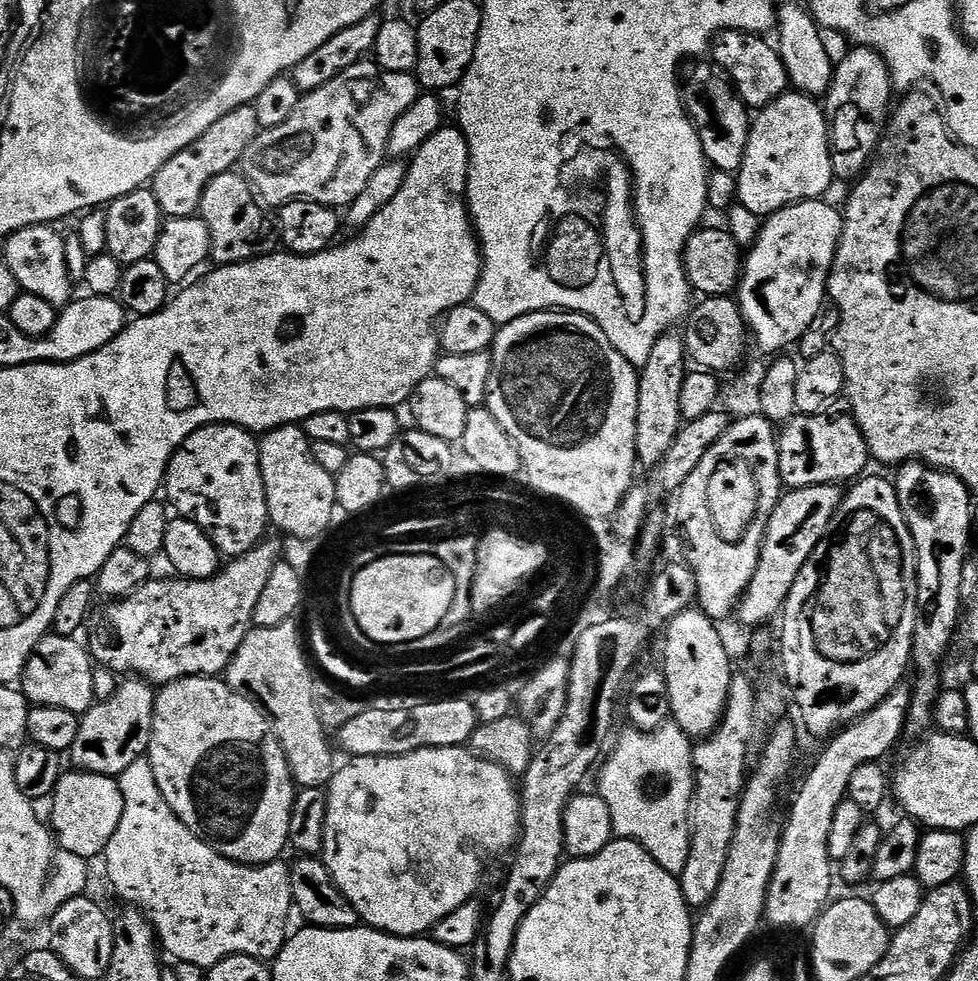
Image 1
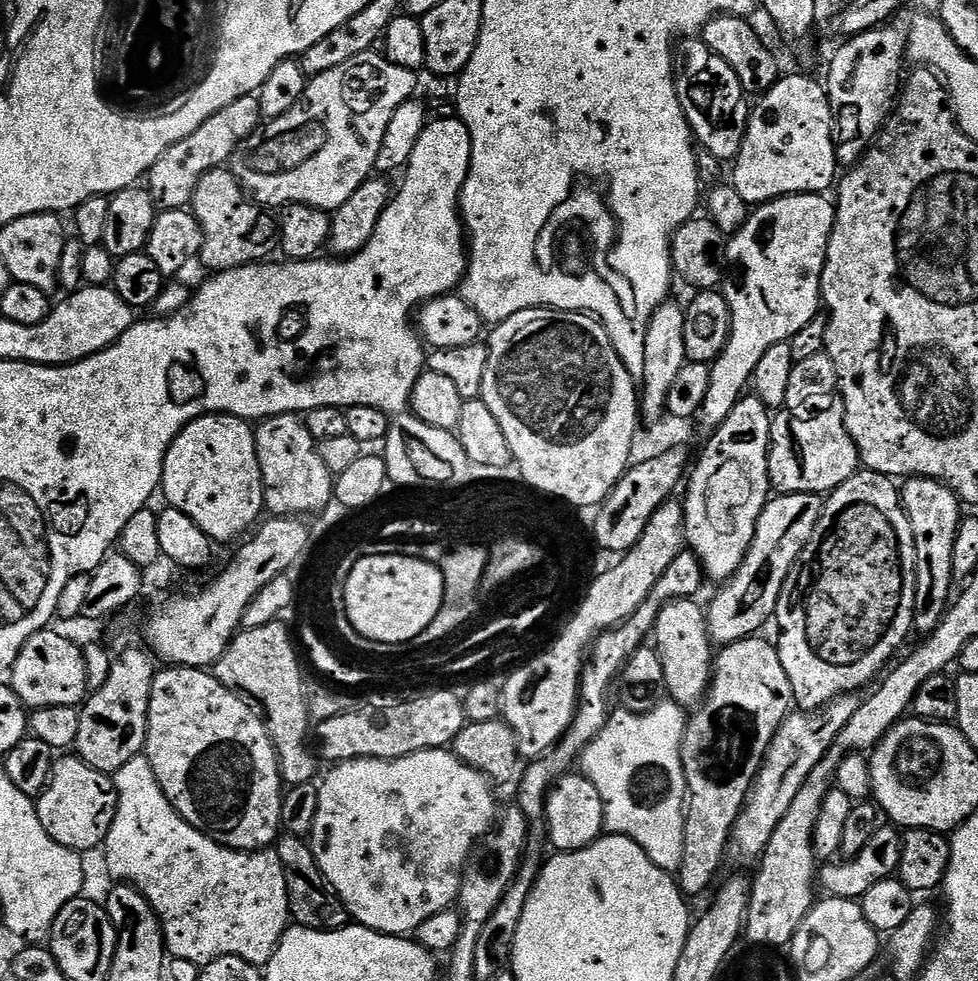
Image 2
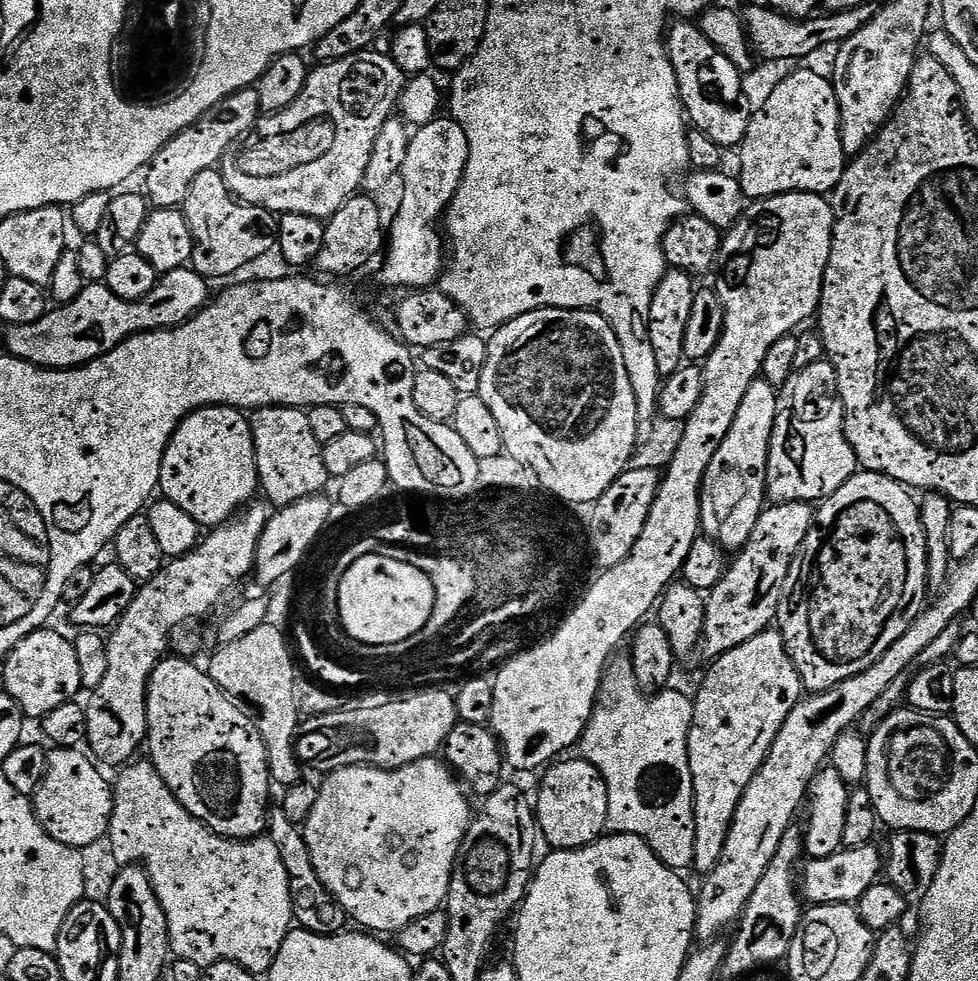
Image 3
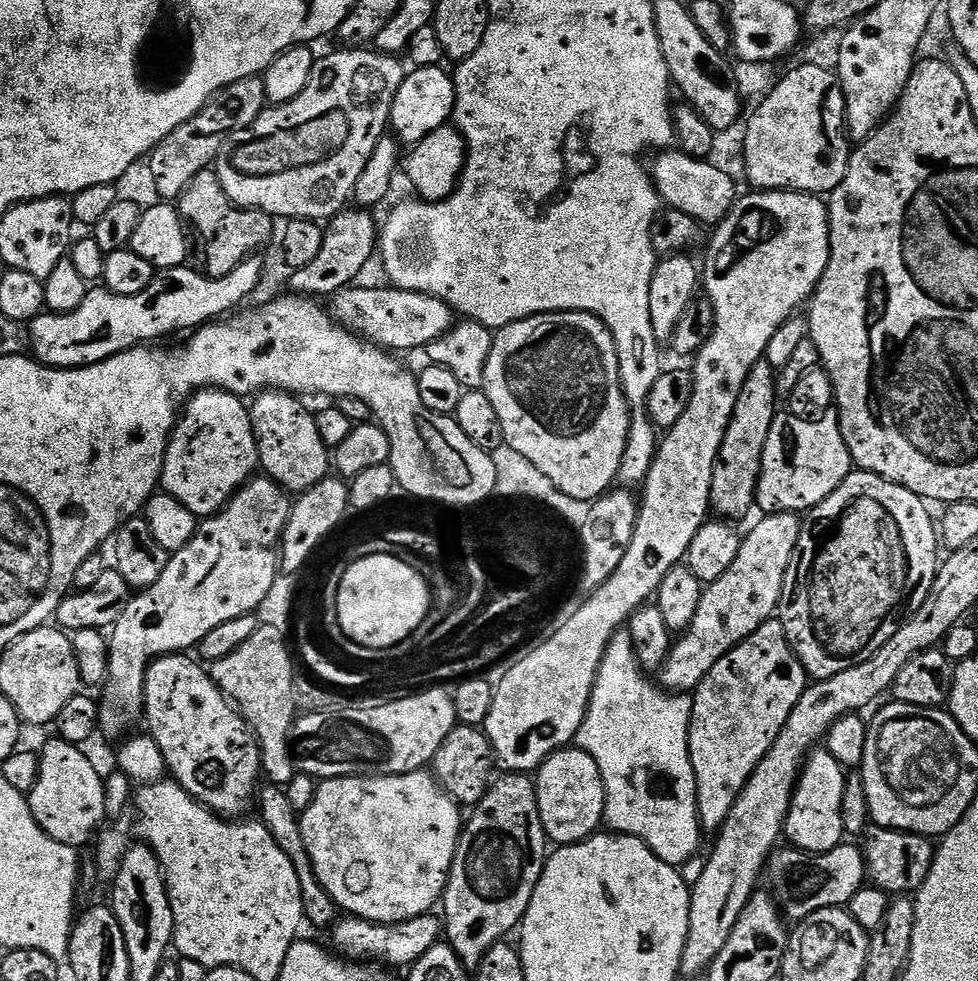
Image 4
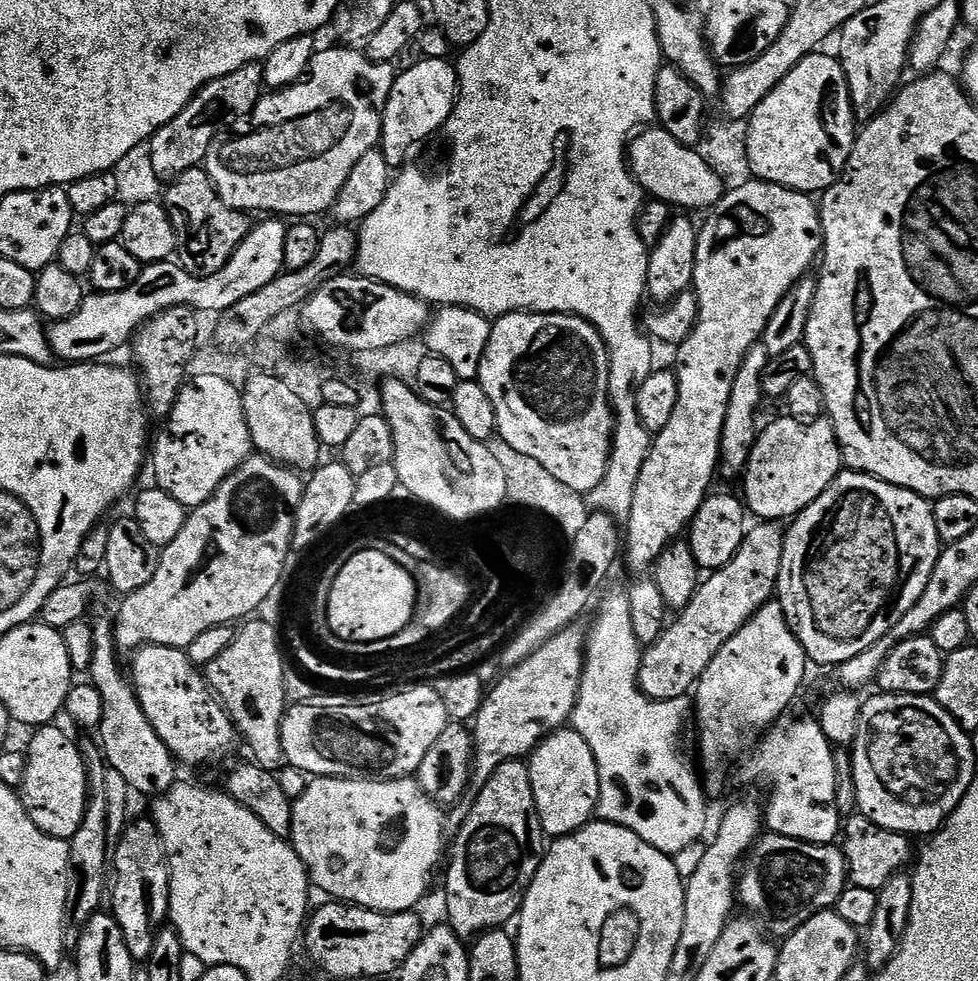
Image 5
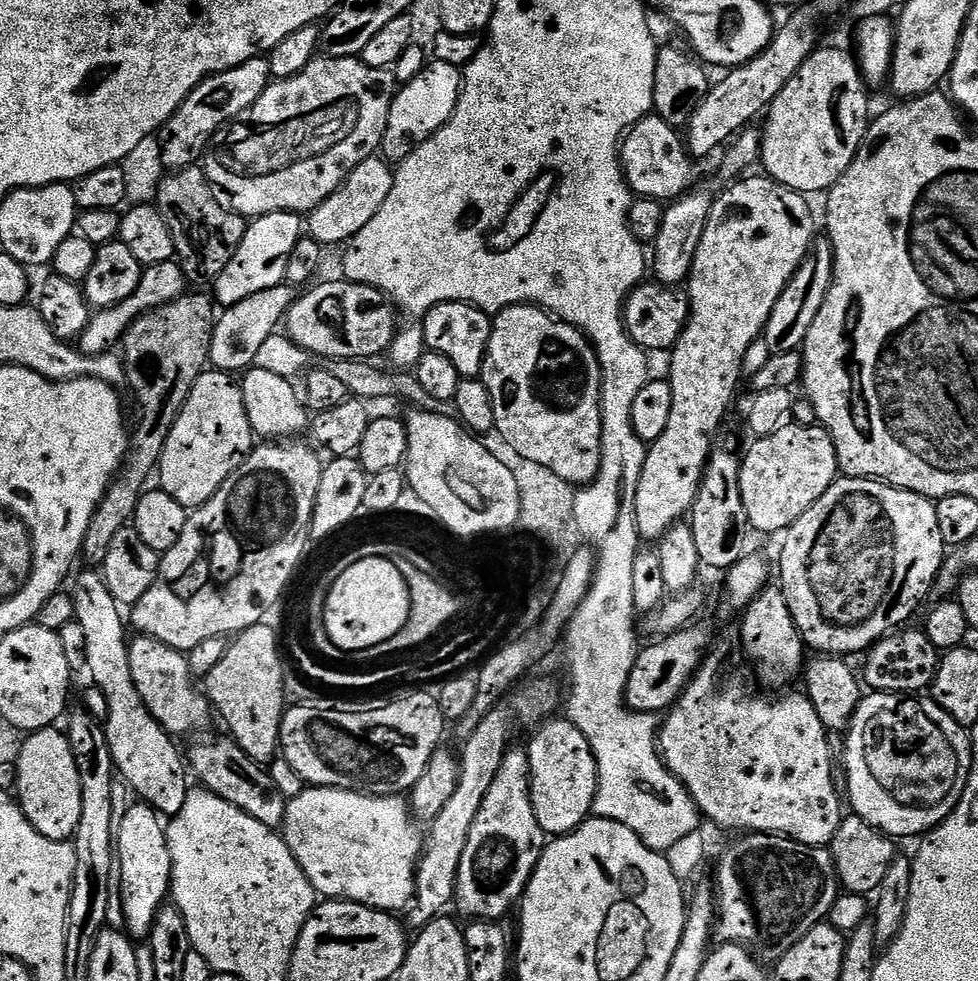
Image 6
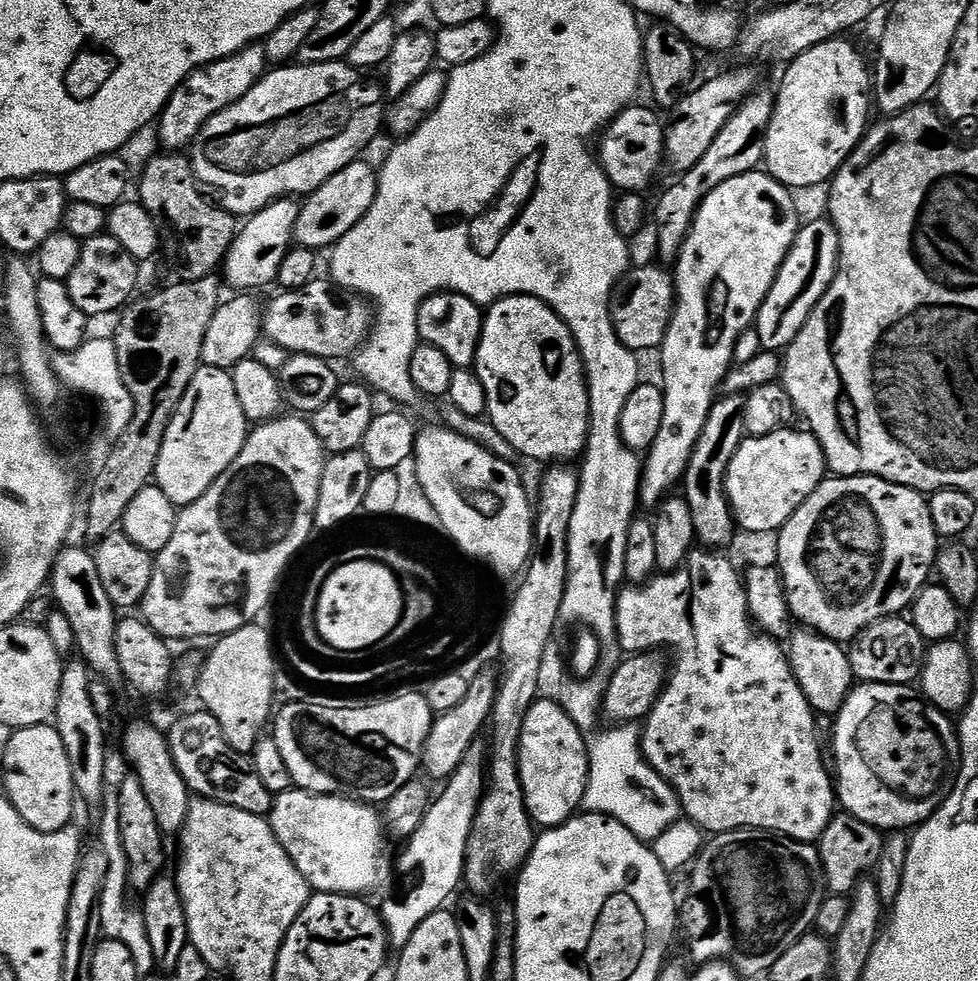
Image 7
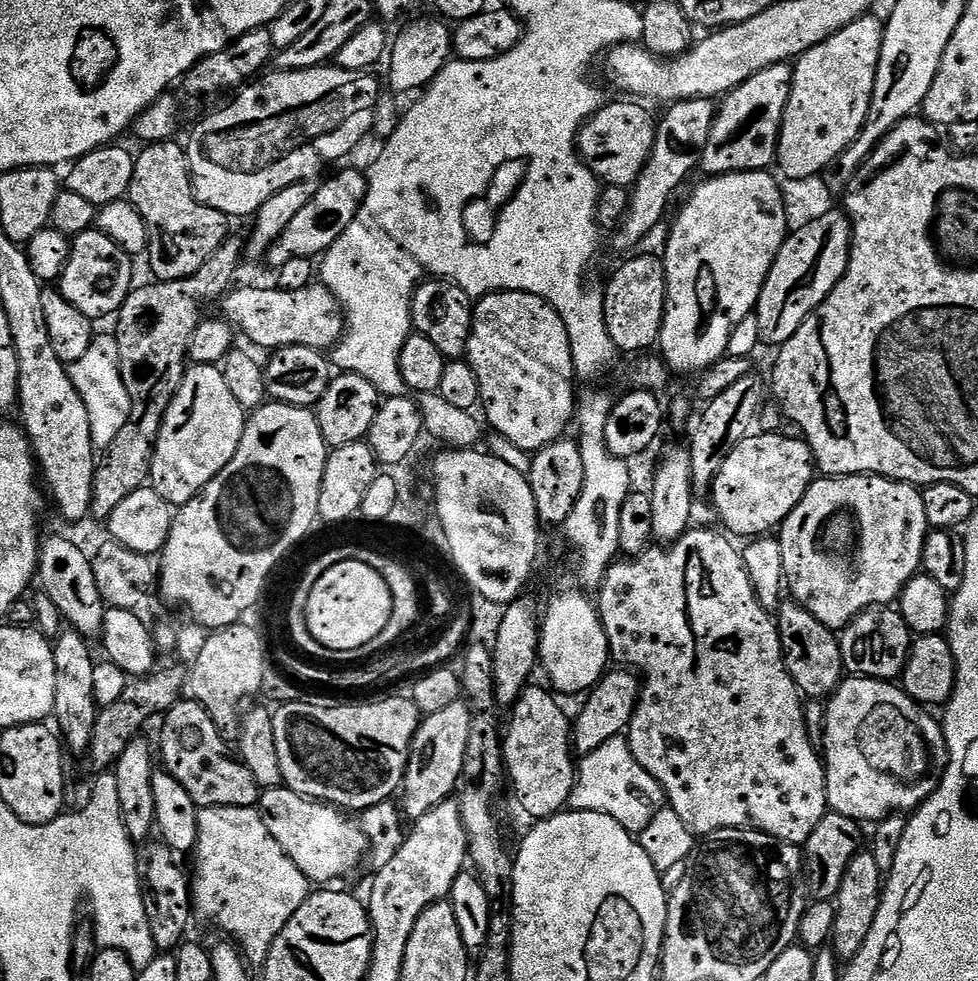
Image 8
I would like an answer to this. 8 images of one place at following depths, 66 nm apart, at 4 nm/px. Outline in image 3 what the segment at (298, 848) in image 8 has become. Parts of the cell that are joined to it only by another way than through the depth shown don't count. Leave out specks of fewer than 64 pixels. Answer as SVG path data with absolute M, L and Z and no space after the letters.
M440 758L419 760L401 768L368 768L363 764L362 766L339 768L336 772L327 773L323 780L324 782L322 781L319 785L320 793L314 803L313 812L304 821L302 831L318 878L322 878L322 882L330 890L330 894L334 894L334 898L347 910L349 917L353 921L357 920L360 923L357 925L369 933L392 932L392 934L399 934L403 928L410 926L410 922L431 912L441 911L448 899L452 871L455 870L456 862L460 859L460 847L464 845L468 827L472 825L474 819L474 808L472 812L463 790L460 789L461 781L454 775L452 768Z

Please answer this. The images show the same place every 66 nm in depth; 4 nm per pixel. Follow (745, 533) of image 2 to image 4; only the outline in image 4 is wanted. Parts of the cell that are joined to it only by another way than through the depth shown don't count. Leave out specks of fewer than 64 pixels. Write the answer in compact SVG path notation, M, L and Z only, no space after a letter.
M767 359L758 361L750 370L738 402L734 406L732 421L728 423L712 475L710 508L717 517L744 516L748 511L753 511L766 438L770 434L774 418L778 415L776 388L772 385L772 375L774 369Z

